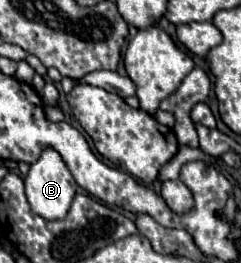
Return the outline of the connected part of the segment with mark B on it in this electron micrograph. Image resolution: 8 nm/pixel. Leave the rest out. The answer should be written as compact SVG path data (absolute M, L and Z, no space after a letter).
M46 146L42 150L40 158L34 164L30 164L30 172L24 178L24 186L26 186L26 198L28 198L30 206L32 206L32 210L38 216L46 218L46 220L60 220L60 218L64 218L68 214L68 208L70 208L72 198L74 198L76 188L78 188L78 184L74 182L70 170L66 168L62 156L50 146Z

